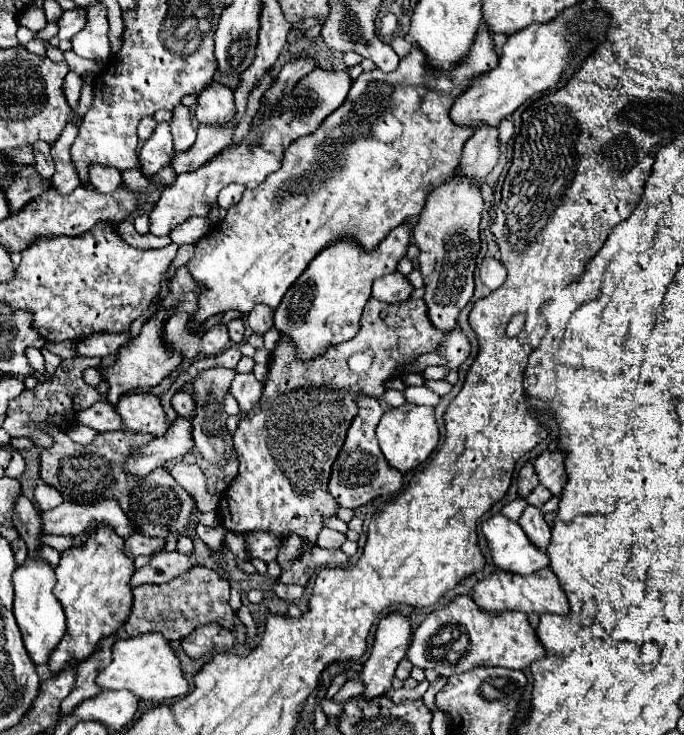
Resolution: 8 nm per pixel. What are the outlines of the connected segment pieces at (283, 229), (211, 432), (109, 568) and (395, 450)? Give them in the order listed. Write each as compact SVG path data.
M483 23L469 53L447 71L429 67L425 53L417 45L409 55L401 57L393 73L383 73L381 69L363 71L353 81L345 103L333 111L313 135L289 145L281 169L267 175L255 189L245 189L241 201L229 207L227 217L195 243L195 255L187 263L187 269L209 289L201 295L199 311L191 325L197 327L219 311L239 309L241 313L249 313L257 303L277 307L285 291L301 271L305 271L313 255L317 255L317 249L339 237L353 237L371 251L391 229L409 217L417 217L427 193L457 169L465 141L477 131L475 125L457 125L449 117L453 99L469 85L469 77L485 73L497 67L497 63L499 53L495 51L493 33Z
M243 363L237 365L235 369L225 369L225 367L215 367L215 369L207 369L201 371L199 377L193 381L193 389L195 389L195 419L193 419L193 439L195 439L195 447L197 451L203 455L203 459L207 459L211 465L225 465L227 463L227 413L223 409L223 397L229 391L229 385L233 381L233 377L237 373L245 373Z
M97 527L97 531L79 537L79 543L81 545L61 553L61 563L55 569L57 585L53 595L63 605L67 631L49 655L47 665L51 675L59 675L69 663L81 663L89 659L89 655L97 653L101 639L111 637L119 627L123 627L133 605L129 579L135 567L133 559L123 553L123 537L109 531L109 527Z
M405 403L397 409L387 409L377 425L377 439L391 467L395 467L401 473L417 469L431 455L431 451L437 447L437 441L439 441L439 431L437 431L437 421L433 417L433 409L411 405L411 403Z

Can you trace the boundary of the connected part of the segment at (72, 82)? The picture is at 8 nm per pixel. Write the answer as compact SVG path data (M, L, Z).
M69 71L67 77L65 77L65 85L63 85L63 89L65 89L65 97L67 97L67 101L71 103L71 109L77 105L81 87L83 87L83 79L81 79L75 71Z

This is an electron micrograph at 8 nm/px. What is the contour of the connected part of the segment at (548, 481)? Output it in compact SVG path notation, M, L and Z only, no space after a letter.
M543 451L535 459L535 471L539 475L541 485L545 485L553 495L561 495L568 477L565 470L565 451Z

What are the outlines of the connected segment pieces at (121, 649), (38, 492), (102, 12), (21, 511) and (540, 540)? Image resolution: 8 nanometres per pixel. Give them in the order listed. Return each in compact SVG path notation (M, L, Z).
M143 633L139 637L117 639L113 645L111 663L97 675L97 685L107 689L127 689L141 701L167 703L187 693L187 681L179 669L179 659L167 645L167 639L159 633Z
M39 483L39 485L35 487L35 499L37 499L41 511L53 509L53 507L57 507L57 505L63 503L61 495L59 495L57 491L53 491L53 487L49 487L49 485L45 485L45 483Z
M97 1L87 7L87 25L81 33L77 33L71 43L77 55L91 61L111 61L111 43L109 43L109 21L107 7L103 1Z
M19 495L15 501L13 525L15 525L17 533L21 535L21 539L27 543L29 557L37 557L39 535L41 535L41 519L39 519L39 511L35 511L33 503L25 495Z
M527 505L527 509L523 511L523 515L519 519L519 525L529 535L529 539L533 539L533 543L537 543L541 547L541 551L545 551L545 547L549 545L549 539L551 539L551 527L545 521L545 513L539 507Z

